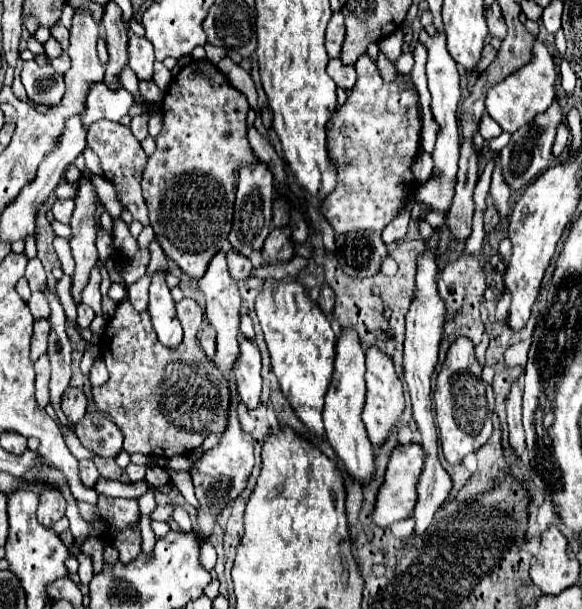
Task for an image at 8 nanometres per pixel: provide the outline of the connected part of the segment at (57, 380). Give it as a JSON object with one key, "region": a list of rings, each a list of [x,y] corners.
{"region":[[[45,286],[41,292],[47,296],[47,302],[49,302],[49,308],[51,308],[51,314],[47,318],[47,322],[51,326],[49,348],[47,348],[47,356],[49,356],[49,362],[51,362],[51,382],[49,382],[51,404],[57,412],[59,420],[73,430],[73,426],[65,420],[63,412],[59,410],[61,396],[63,396],[65,388],[69,386],[69,380],[71,380],[71,342],[65,334],[65,312],[63,312],[63,306],[61,306],[55,290]]]}

